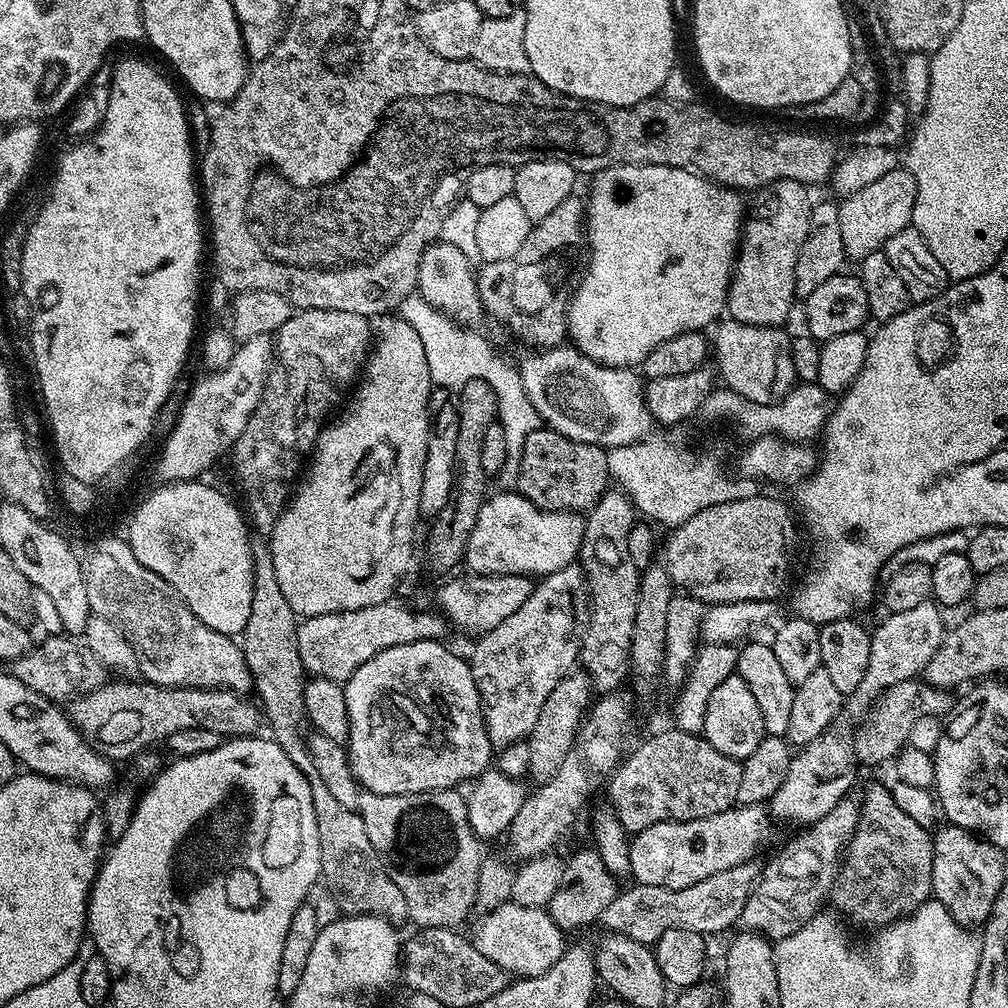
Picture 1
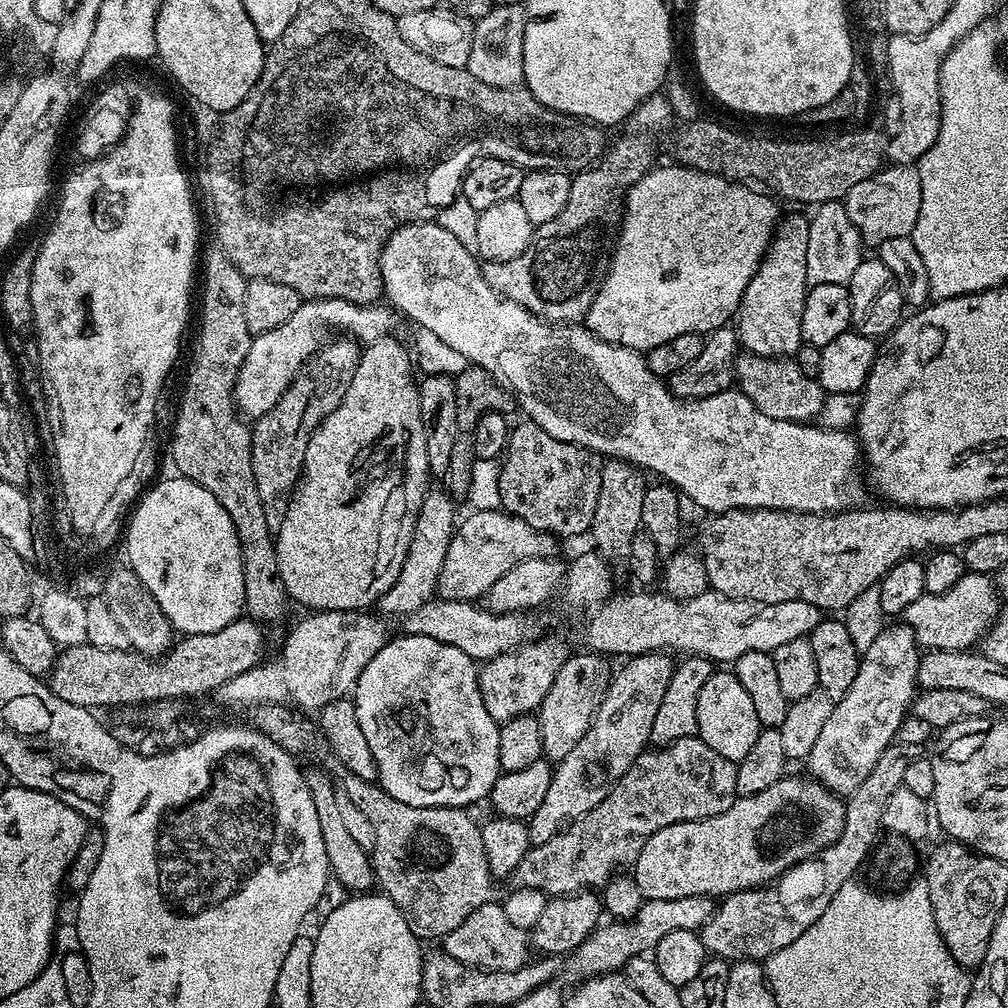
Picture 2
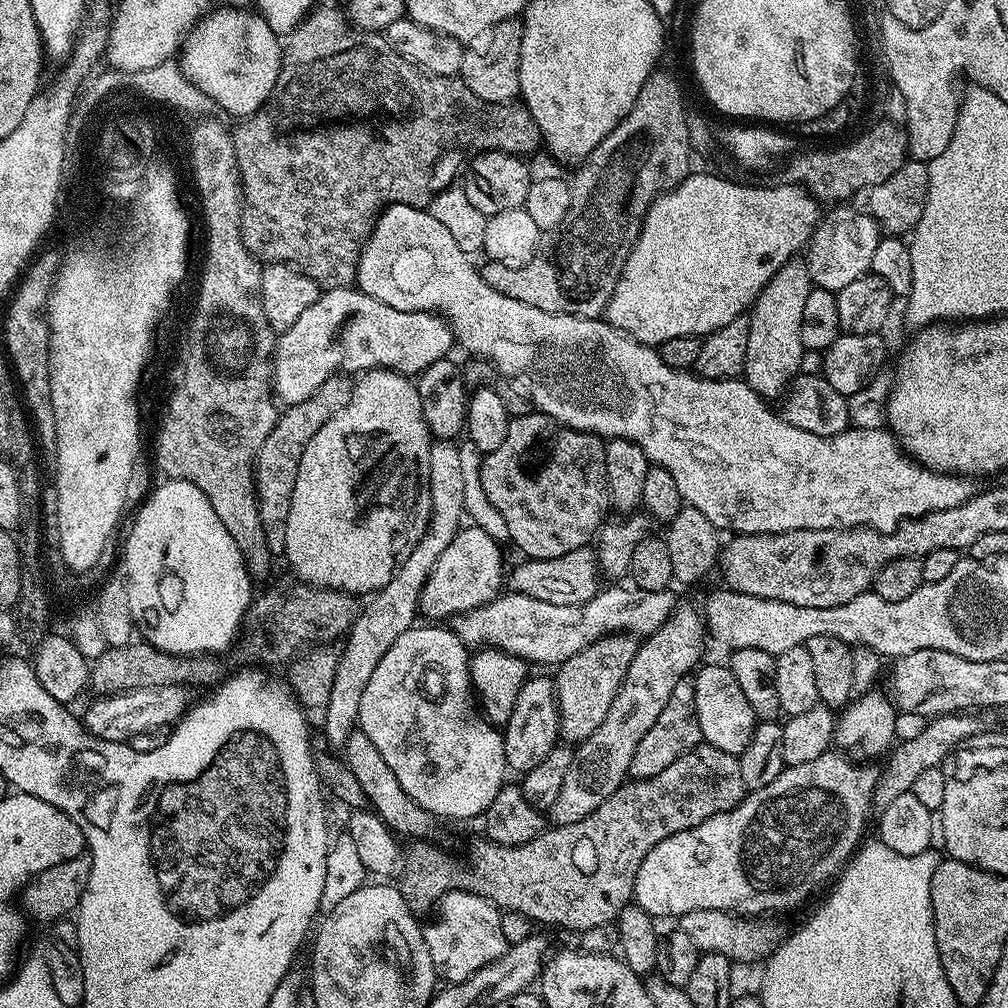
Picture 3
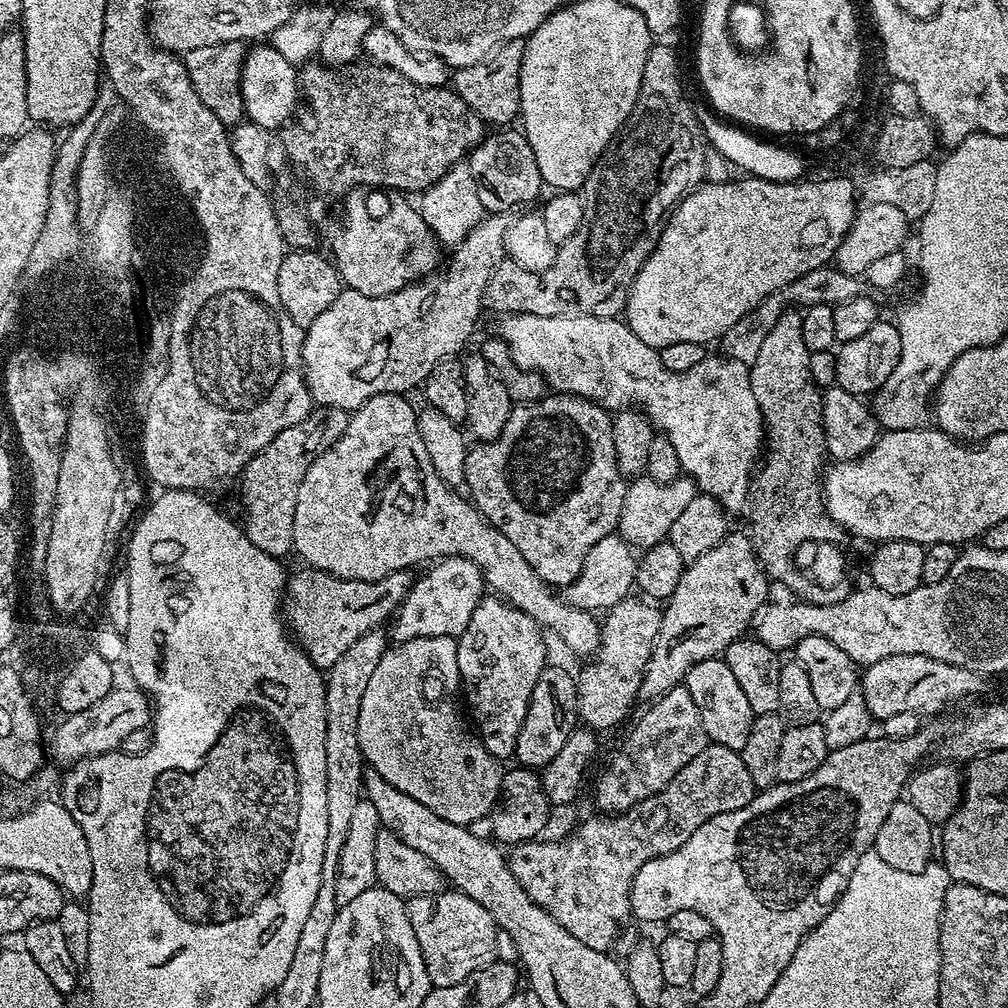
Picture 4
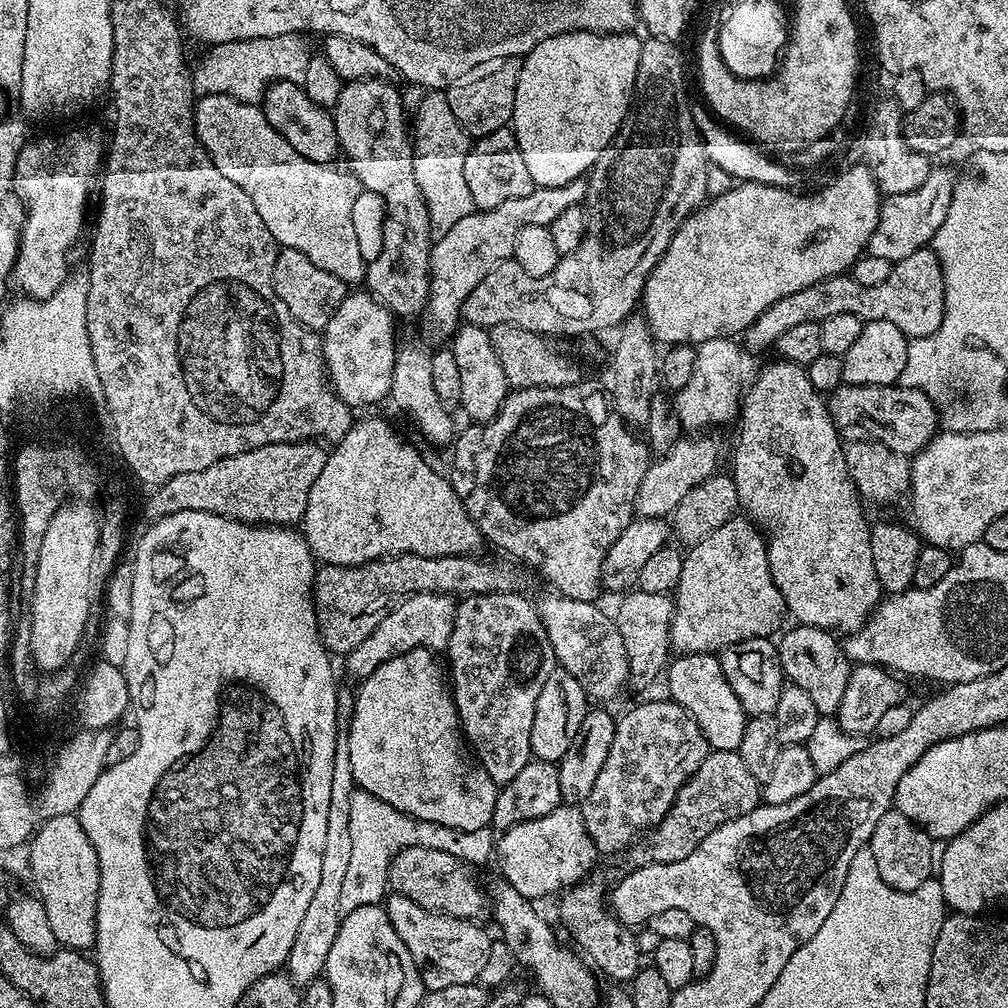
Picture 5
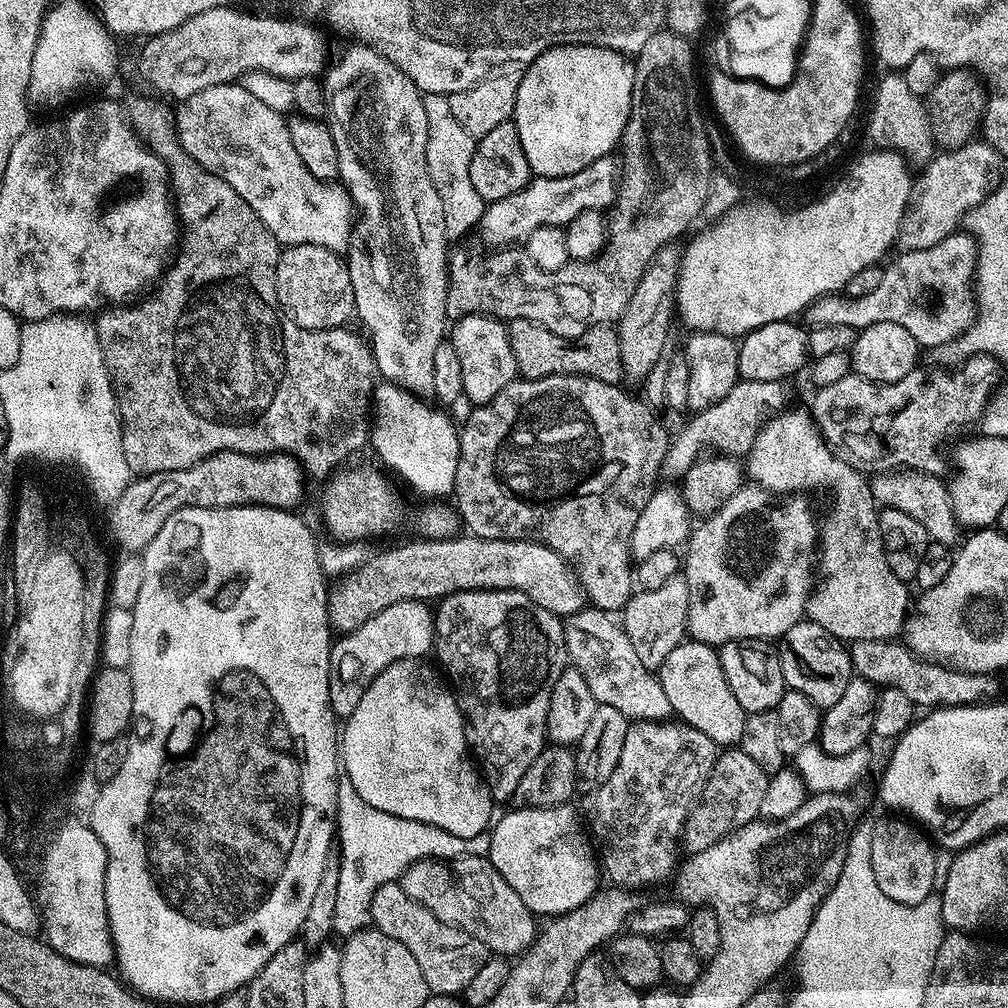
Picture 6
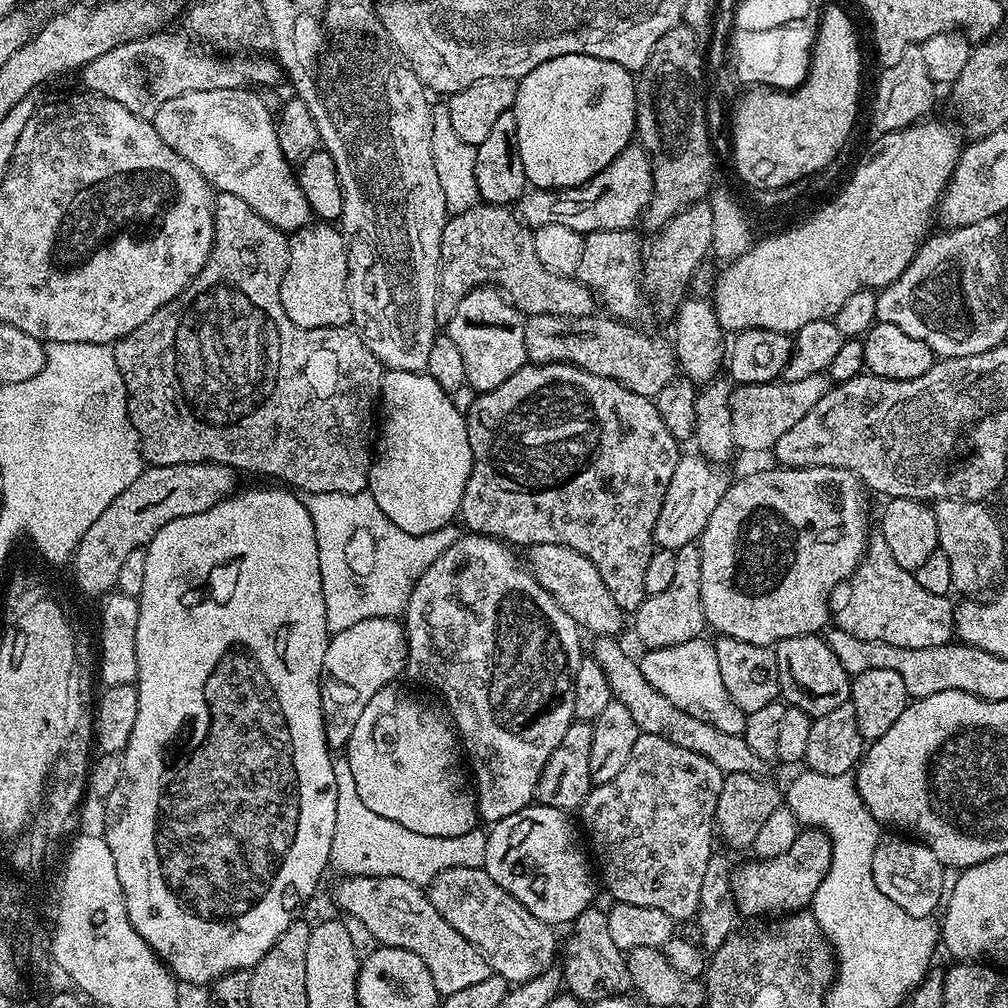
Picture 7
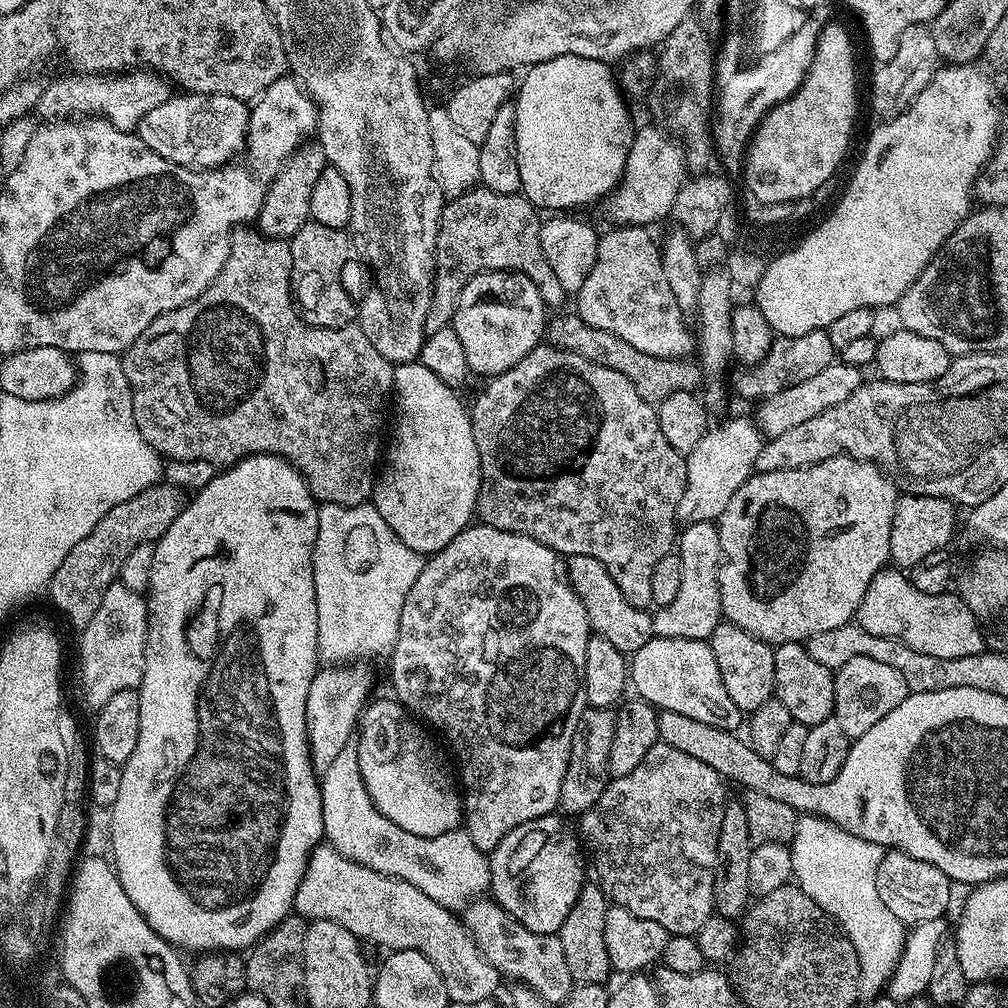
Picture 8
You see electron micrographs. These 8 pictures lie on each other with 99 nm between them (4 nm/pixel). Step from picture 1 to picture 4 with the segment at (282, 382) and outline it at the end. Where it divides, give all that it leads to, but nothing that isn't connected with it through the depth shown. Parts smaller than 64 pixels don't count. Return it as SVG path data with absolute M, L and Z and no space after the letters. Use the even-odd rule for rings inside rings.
M313 407L305 420L282 430L270 446L258 450L258 454L250 458L240 473L240 504L244 507L242 527L246 538L250 538L262 554L284 558L287 552L293 551L294 506L298 502L298 486L302 486L302 478L306 478L306 470L310 470L314 458L321 456L338 438L342 438L349 415L341 408Z

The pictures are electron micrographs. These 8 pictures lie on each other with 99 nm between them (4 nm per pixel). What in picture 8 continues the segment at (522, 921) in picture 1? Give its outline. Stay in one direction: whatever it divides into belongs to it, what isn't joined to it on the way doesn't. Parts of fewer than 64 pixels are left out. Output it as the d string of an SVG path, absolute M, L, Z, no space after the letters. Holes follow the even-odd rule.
M327 842L317 844L308 855L308 864L296 890L294 912L308 922L338 922L338 926L346 926L357 940L381 944L384 950L418 950L418 954L426 954L438 974L442 974L451 1002L489 1000L495 997L496 987L502 981L501 972L476 947L453 909L444 908L402 878L387 876L346 858Z

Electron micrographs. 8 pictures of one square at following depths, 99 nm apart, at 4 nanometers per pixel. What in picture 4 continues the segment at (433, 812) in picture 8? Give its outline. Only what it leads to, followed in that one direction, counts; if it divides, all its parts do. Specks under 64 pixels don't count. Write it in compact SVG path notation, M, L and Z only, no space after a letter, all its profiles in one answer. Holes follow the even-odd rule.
M453 637L414 638L393 643L384 652L377 669L370 676L369 685L366 686L359 710L358 740L365 763L382 778L386 778L392 786L402 790L410 798L416 798L418 802L422 802L422 806L434 810L438 818L472 826L475 825L475 820L480 820L483 816L485 819L496 805L502 768L496 757L484 749L475 731L466 723L462 715L461 696L458 650Z

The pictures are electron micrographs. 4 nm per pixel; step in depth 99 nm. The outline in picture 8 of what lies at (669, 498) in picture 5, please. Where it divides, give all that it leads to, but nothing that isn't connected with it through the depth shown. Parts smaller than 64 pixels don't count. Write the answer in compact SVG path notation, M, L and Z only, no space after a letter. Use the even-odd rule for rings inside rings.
M834 362L823 368L819 374L805 378L802 382L794 382L794 386L786 386L786 390L759 401L755 405L756 425L765 437L777 436L786 430L794 430L794 426L807 422L810 418L822 414L822 410L830 410L830 406L838 406L838 402L850 398L850 394L854 394L854 390L858 390L858 386L865 383L866 376L864 375L861 369Z

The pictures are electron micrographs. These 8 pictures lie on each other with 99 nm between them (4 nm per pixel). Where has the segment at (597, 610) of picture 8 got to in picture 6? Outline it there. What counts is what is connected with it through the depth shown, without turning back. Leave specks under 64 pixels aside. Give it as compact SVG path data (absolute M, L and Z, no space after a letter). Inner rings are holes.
M457 534L448 537L447 540L425 540L423 538L411 538L406 544L400 544L397 548L388 548L385 552L378 556L373 555L365 564L360 564L353 572L347 572L344 576L339 577L331 585L328 593L328 622L333 629L337 628L337 633L343 634L346 632L353 632L358 630L358 626L362 626L362 622L366 622L370 618L374 618L374 614L378 614L378 610L382 610L386 606L394 606L394 602L402 602L403 600L422 600L425 602L439 602L451 592L465 592L474 588L502 588L504 590L514 590L526 594L526 598L530 598L538 606L542 606L542 610L552 612L556 617L563 618L572 616L574 613L580 611L585 607L586 597L580 584L576 581L576 573L573 572L571 566L554 550L550 550L544 544L539 544L533 540L503 540L502 538L482 538L481 536L474 536L471 534Z

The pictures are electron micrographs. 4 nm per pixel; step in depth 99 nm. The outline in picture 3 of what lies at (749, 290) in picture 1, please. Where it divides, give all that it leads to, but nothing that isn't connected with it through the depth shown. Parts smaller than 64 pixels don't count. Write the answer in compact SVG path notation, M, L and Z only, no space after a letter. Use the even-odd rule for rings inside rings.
M790 259L770 282L766 282L750 309L750 338L746 342L742 376L759 396L769 402L775 401L775 396L783 397L800 372L802 354L806 350L802 346L802 313L813 287L807 259Z

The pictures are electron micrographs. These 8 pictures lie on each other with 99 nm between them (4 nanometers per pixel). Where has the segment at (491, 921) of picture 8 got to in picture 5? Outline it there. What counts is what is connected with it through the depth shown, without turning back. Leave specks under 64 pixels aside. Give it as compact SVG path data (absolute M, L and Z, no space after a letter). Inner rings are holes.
M427 846L402 849L389 864L387 887L395 895L405 896L413 900L418 906L432 912L443 912L445 916L457 916L463 920L479 921L480 915L487 913L490 904L487 895L482 892L478 881L474 880L470 872L471 867L463 860L446 851L430 849Z

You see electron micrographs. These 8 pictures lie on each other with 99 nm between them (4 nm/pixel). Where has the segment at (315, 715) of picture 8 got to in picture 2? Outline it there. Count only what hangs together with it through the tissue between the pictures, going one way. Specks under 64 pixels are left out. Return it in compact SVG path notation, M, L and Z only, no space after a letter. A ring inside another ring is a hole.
M493 508L472 512L466 520L461 519L457 523L450 550L446 550L446 562L442 562L442 574L438 578L439 599L479 601L487 597L490 586L494 586L506 570L518 566L518 562L526 562L526 558L531 556L546 558L557 555L557 537L534 530L526 526L522 518Z

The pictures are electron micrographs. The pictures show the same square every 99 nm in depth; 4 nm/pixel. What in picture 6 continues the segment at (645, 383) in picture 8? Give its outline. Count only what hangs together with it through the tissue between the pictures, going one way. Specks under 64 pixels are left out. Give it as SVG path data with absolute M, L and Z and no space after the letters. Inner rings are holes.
M526 318L507 321L508 341L514 354L517 373L525 380L550 378L551 376L589 376L607 384L620 384L624 376L624 364L620 361L620 343L615 327L591 328L577 336L559 336L546 326L530 322Z

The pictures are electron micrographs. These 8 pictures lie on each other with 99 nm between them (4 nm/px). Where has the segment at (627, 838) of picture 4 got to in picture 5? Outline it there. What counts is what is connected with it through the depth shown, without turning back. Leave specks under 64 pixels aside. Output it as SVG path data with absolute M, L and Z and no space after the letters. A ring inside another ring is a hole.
M709 751L702 766L698 766L698 770L694 770L694 774L678 790L666 818L651 829L643 859L654 864L679 862L699 846L702 838L709 836L718 826L754 810L761 800L761 781L746 770L746 762L742 762L739 751ZM588 878L579 884L572 885L559 897L559 900L561 899L560 920L568 927L569 934L576 939L575 947L601 973L604 971L610 979L616 980L612 982L630 982L639 974L642 967L640 944L636 941L635 934L632 933L635 931L631 927L621 924L612 915L609 905L606 903L606 888L604 892L603 886L592 879Z

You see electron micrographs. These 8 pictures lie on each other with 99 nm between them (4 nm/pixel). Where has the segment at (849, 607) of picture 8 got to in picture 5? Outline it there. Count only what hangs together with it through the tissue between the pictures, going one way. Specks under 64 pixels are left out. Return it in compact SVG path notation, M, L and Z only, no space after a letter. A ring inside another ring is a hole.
M727 520L714 534L706 534L702 542L687 549L668 631L673 653L716 654L746 638L771 637L783 620L784 599L770 574L768 546L761 529L751 520Z

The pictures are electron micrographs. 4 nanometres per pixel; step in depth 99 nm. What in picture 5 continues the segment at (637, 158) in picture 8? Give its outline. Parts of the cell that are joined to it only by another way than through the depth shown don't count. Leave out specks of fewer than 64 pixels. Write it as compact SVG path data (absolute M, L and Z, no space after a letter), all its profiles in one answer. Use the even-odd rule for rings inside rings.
M581 178L566 182L566 186L533 187L526 198L510 198L502 206L474 210L466 218L454 222L444 236L435 241L430 261L428 281L428 307L422 313L422 321L436 336L451 337L462 317L460 311L474 286L504 260L513 259L514 242L522 226L551 226L562 210L570 210L575 204L583 205L588 195L588 181Z

